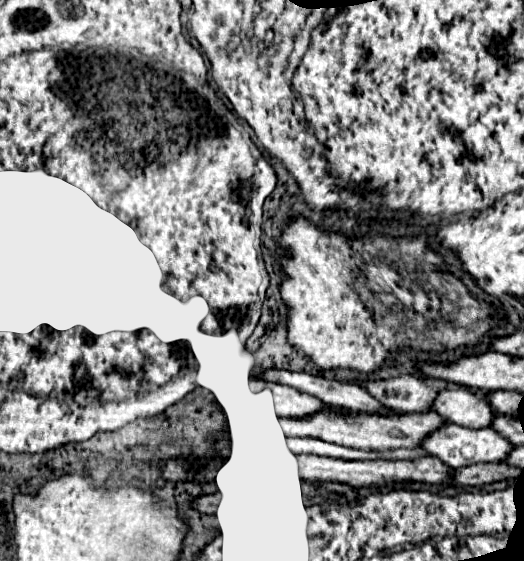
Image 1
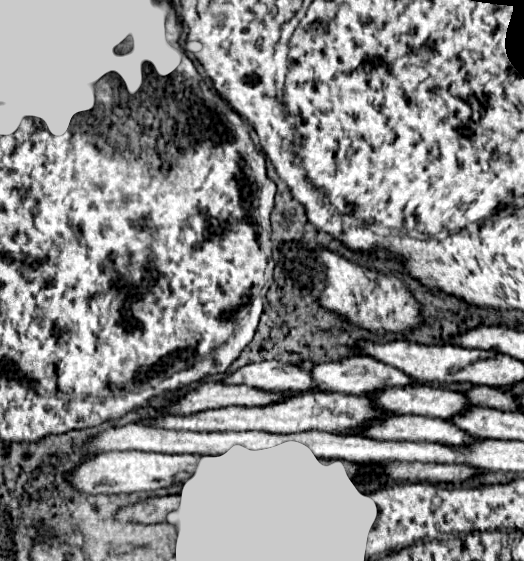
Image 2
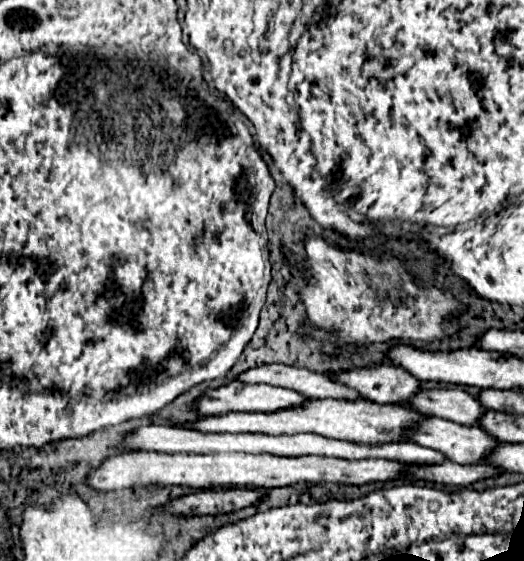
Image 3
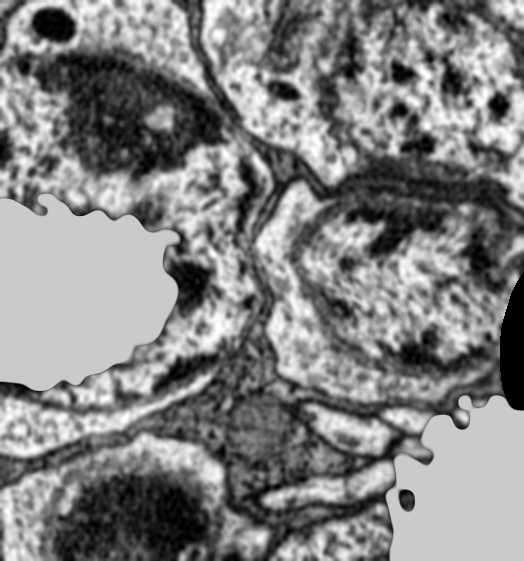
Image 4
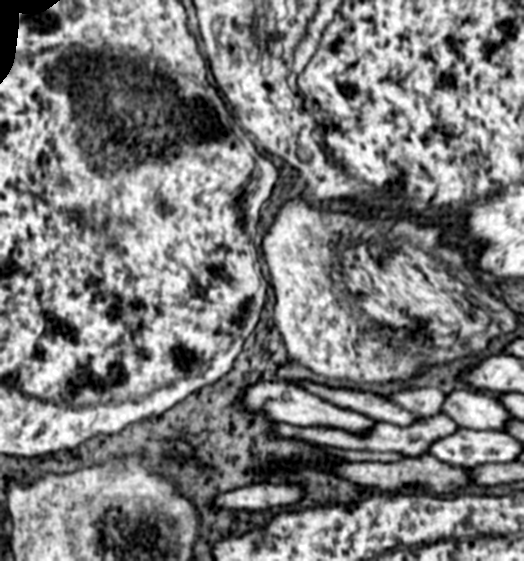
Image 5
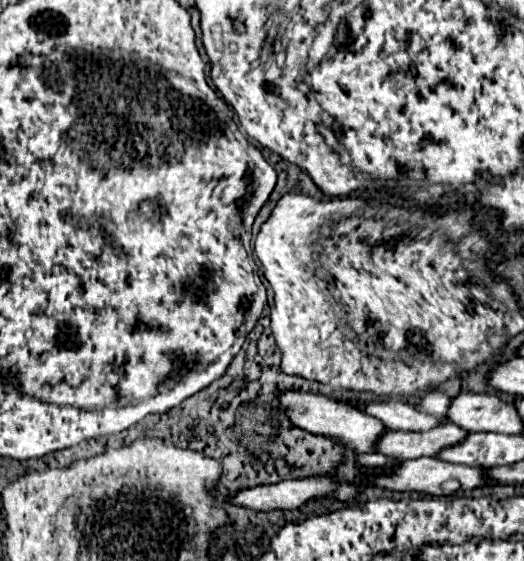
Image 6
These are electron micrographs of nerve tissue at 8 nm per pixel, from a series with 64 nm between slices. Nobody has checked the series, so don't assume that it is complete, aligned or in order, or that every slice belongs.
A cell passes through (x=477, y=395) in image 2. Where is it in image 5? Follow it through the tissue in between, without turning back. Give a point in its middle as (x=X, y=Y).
(x=522, y=408)

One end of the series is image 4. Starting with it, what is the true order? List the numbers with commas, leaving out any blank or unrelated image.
4, 6, 5, 1, 3, 2

